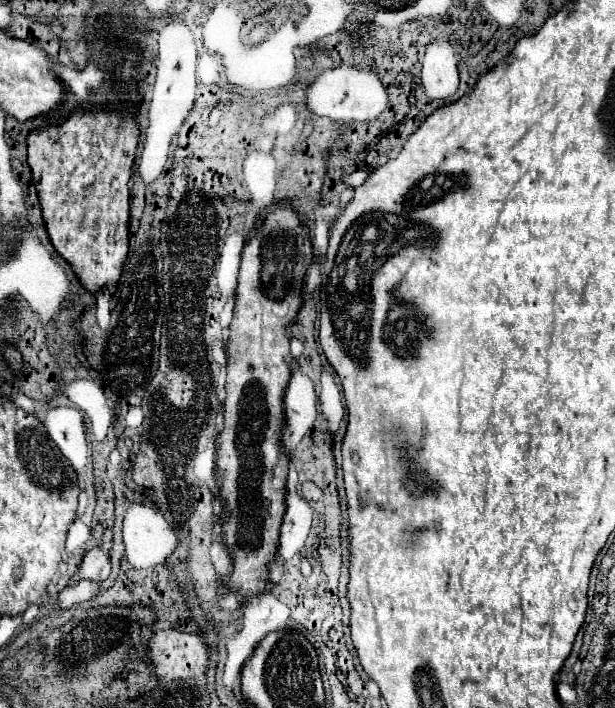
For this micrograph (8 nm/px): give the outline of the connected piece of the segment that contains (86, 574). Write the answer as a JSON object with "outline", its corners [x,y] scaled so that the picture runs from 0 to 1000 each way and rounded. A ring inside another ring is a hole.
{"outline":[[[146,775],[137,784],[127,809],[111,821],[111,829],[120,829],[124,823],[130,823],[137,818],[166,823],[176,818],[176,812],[179,812],[179,784],[166,775]]]}

